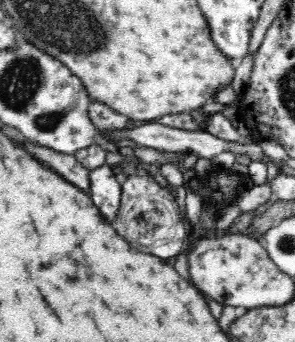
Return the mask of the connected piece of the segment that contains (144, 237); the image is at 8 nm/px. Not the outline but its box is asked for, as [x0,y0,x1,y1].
[113,167,188,260]

